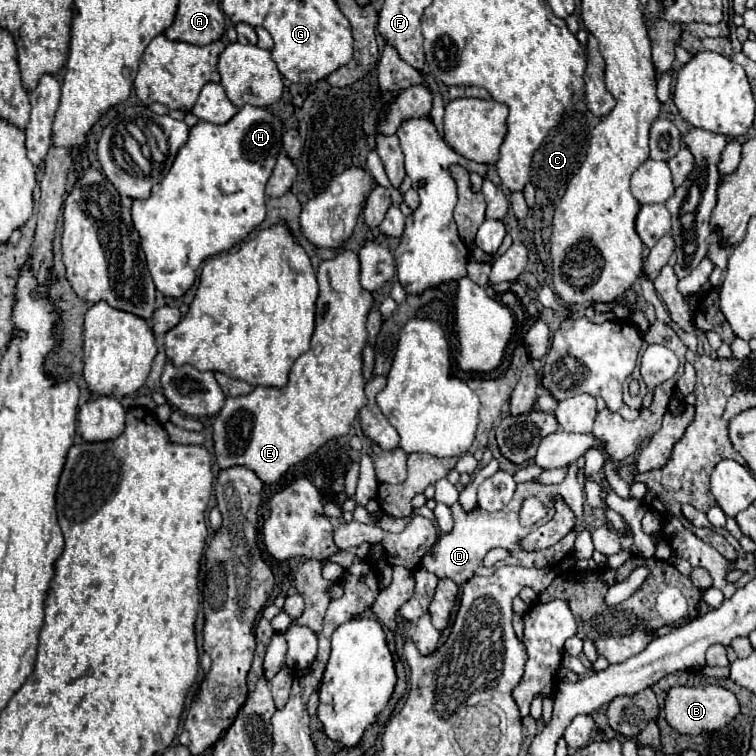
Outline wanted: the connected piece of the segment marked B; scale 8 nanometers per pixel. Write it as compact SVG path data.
M673 687L665 699L665 715L669 725L679 733L701 735L725 727L739 713L739 701L731 691L721 687Z

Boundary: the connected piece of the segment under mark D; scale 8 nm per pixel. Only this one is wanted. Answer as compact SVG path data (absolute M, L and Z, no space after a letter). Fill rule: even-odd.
M573 463L571 467L567 467L567 477L565 477L563 483L559 483L559 485L539 485L539 483L535 483L535 481L519 483L519 485L517 485L517 491L515 491L515 495L513 495L513 499L511 499L511 503L509 503L505 509L497 511L497 513L487 513L487 511L479 509L479 507L475 507L473 511L465 513L459 503L451 505L453 519L455 519L455 527L453 527L451 533L443 535L441 541L439 541L437 545L433 545L433 549L421 559L421 567L427 569L427 571L431 571L431 573L435 573L439 579L449 577L449 579L453 579L457 585L467 583L467 581L469 581L471 577L475 577L475 575L491 575L497 567L503 565L539 567L539 569L541 569L541 567L555 567L565 555L571 553L573 541L575 541L575 537L577 537L577 527L573 528L573 531L571 531L569 535L565 535L559 543L555 543L553 547L547 547L547 549L543 549L543 551L525 551L525 549L521 549L519 541L521 541L521 537L525 537L527 533L531 533L531 531L540 526L540 524L547 522L547 518L552 517L554 505L553 501L551 501L551 497L557 495L557 493L563 495L565 503L567 503L576 516L576 524L581 525L583 521L583 501L585 501L585 493L583 485L578 479L578 475L577 463ZM531 495L533 495L535 499L543 501L547 514L545 518L535 523L535 525L523 527L521 521L519 521L519 509L521 509L523 501L525 501L527 497L531 497ZM495 547L505 547L505 549L509 549L509 551L511 551L511 557L499 561L499 563L493 565L493 567L485 567L485 565L483 565L483 559L485 559L485 555L487 555L491 549L495 549Z

